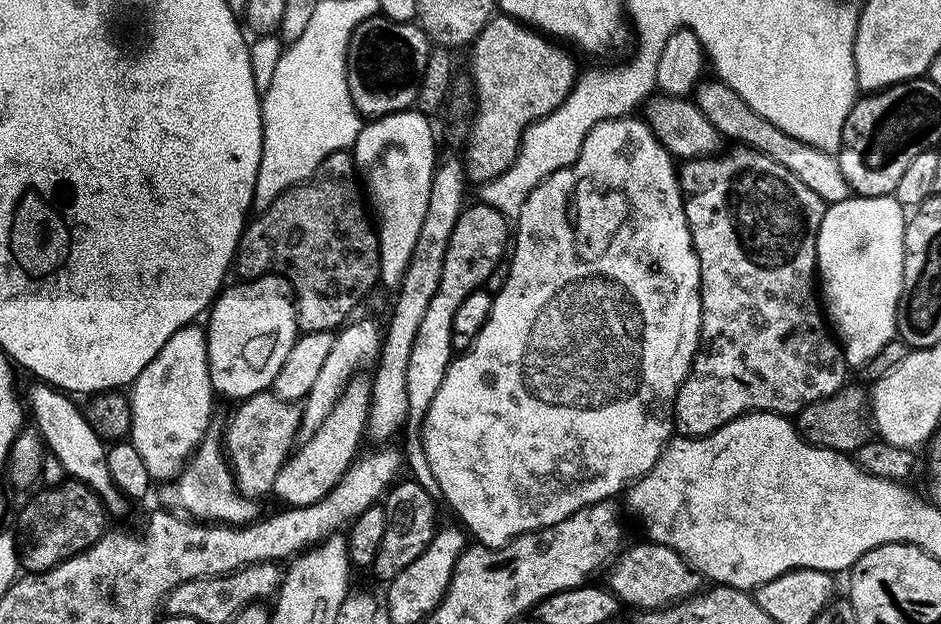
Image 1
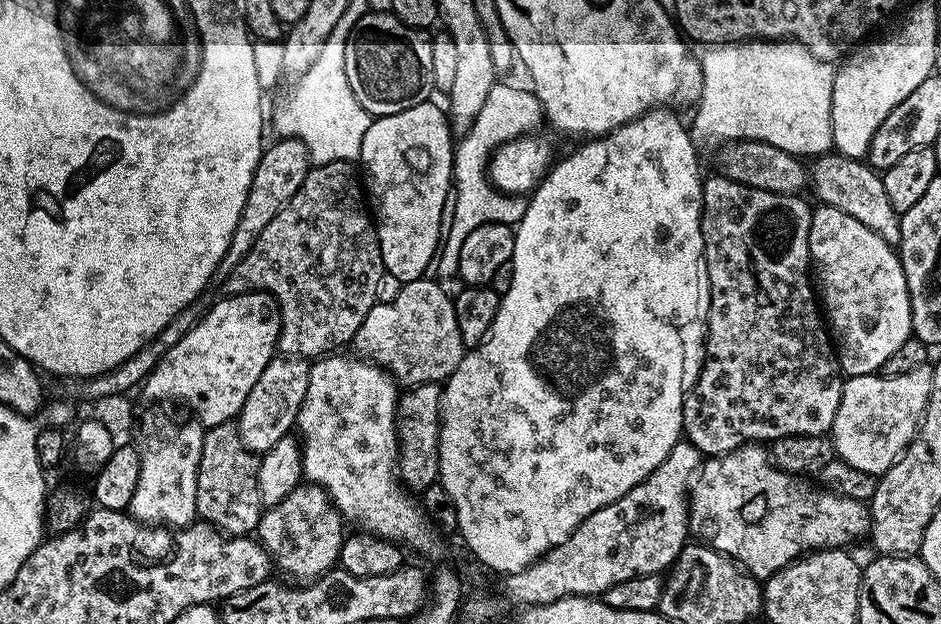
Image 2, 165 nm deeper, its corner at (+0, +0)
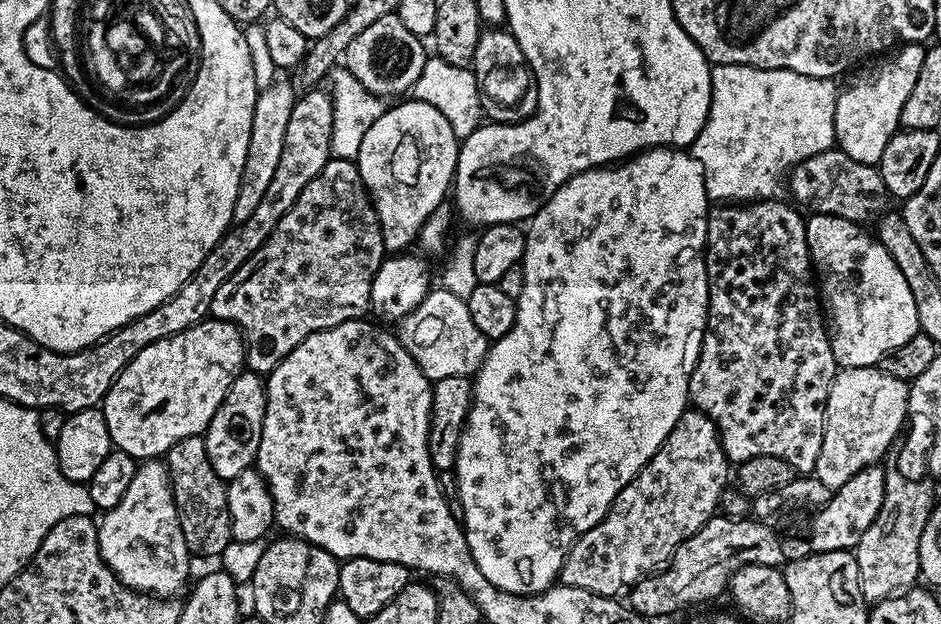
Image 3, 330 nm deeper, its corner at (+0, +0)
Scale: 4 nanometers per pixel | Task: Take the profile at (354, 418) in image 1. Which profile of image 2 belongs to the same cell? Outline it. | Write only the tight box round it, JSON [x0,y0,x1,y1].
[254,482,346,582]

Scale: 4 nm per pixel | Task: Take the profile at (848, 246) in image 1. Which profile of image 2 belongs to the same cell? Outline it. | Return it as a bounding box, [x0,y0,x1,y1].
[808,206,912,377]

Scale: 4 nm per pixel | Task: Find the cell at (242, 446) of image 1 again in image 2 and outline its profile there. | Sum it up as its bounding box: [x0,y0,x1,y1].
[195,422,264,535]

